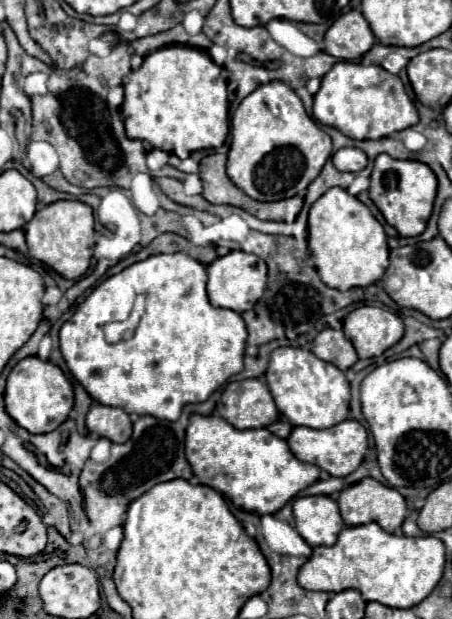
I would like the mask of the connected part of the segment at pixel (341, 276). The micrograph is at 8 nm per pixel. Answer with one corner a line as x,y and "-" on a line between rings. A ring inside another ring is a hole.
341,187
329,189
325,195
321,195
309,209
309,249
311,249
311,261
315,263
315,269
319,277
325,281
325,285
347,291
353,287
367,287
371,283
377,283
387,265
389,265
389,245
387,245
387,235
383,225
373,217
369,207
361,203
357,197
349,195

